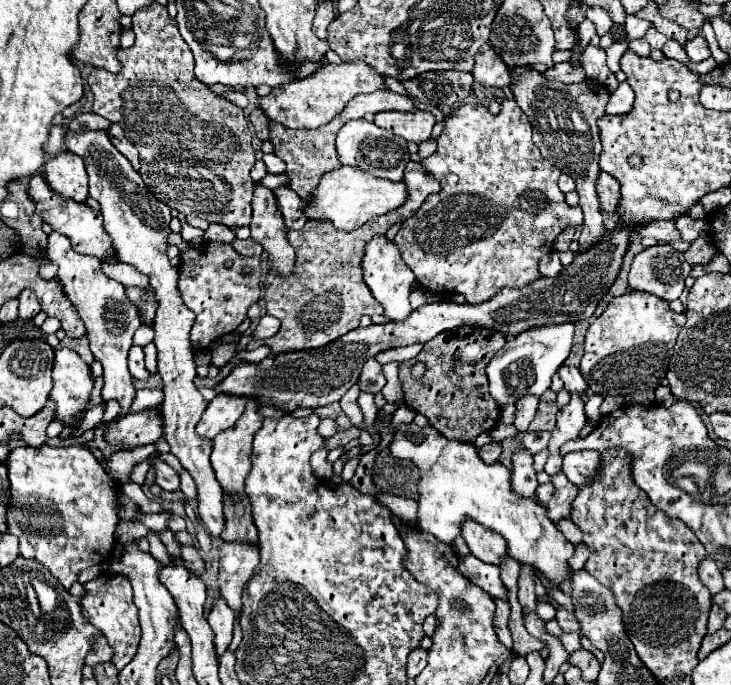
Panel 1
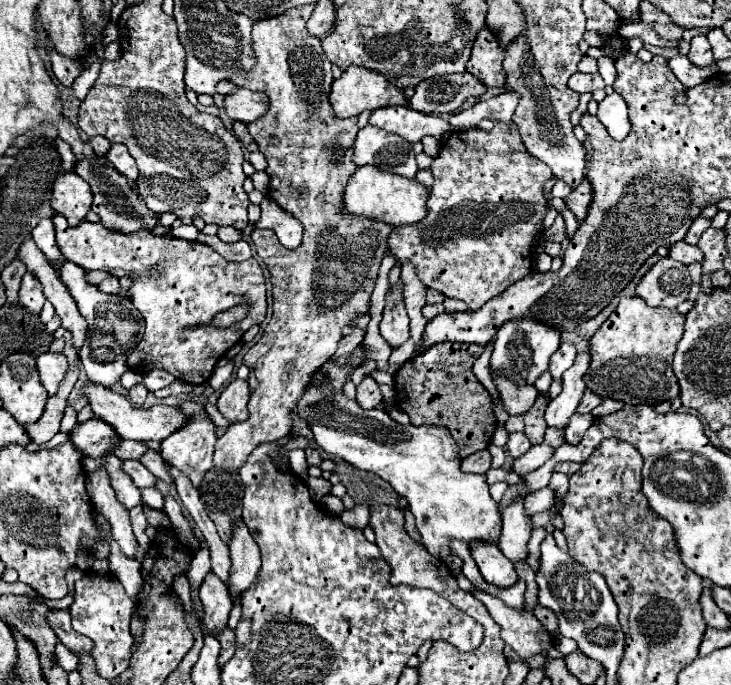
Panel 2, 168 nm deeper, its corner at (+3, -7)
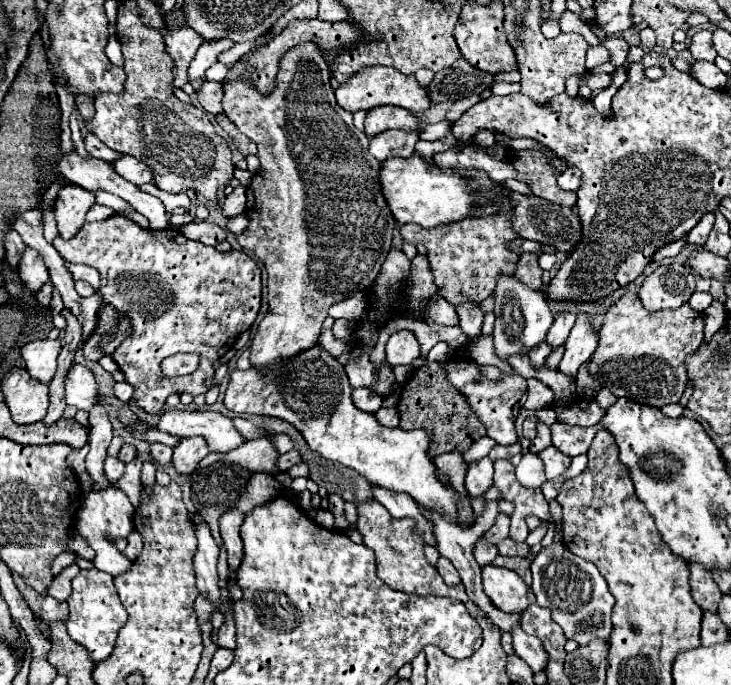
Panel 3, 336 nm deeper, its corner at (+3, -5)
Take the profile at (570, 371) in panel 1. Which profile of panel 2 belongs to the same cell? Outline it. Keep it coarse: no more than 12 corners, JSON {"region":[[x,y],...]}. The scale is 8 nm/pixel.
{"region":[[562,342],[552,354],[550,374],[562,378],[576,356],[570,342]]}

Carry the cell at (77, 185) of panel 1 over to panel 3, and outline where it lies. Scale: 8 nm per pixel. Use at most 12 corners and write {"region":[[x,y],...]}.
{"region":[[66,184],[56,198],[62,238],[74,238],[94,194]]}

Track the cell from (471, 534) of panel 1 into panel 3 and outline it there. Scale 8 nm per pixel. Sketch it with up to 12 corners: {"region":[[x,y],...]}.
{"region":[[482,566],[486,596],[504,612],[528,608],[526,582],[510,568]]}

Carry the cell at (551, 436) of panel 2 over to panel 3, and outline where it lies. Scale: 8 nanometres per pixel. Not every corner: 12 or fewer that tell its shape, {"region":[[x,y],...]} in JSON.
{"region":[[552,424],[552,444],[570,458],[588,452],[596,426]]}

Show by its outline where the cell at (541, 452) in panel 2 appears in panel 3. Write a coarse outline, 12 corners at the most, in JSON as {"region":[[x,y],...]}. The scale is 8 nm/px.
{"region":[[538,422],[538,434],[532,440],[530,452],[546,450],[550,442],[550,428]]}

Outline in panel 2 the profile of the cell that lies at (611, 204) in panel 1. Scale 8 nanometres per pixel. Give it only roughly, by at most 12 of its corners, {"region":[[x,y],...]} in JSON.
{"region":[[588,180],[580,182],[562,198],[578,222],[588,214],[592,188]]}

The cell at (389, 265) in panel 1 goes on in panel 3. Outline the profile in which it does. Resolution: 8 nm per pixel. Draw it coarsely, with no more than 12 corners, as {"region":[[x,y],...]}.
{"region":[[398,330],[386,342],[390,366],[410,364],[420,356],[412,330]]}

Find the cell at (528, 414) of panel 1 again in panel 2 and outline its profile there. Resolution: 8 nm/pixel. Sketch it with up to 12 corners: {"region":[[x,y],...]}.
{"region":[[504,376],[492,382],[508,414],[526,414],[536,402],[534,386],[512,384]]}

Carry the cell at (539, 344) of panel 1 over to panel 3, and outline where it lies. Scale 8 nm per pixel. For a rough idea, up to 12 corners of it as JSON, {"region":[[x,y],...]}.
{"region":[[516,278],[496,290],[502,362],[546,342],[554,322],[540,290]]}

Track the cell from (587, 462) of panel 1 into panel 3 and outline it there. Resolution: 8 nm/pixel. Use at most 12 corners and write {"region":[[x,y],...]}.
{"region":[[556,446],[542,450],[546,478],[562,476],[568,470],[570,456]]}

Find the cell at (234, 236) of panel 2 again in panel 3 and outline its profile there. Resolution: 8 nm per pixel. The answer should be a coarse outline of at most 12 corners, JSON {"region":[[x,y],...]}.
{"region":[[190,222],[180,232],[206,246],[216,246],[227,236],[212,222]]}

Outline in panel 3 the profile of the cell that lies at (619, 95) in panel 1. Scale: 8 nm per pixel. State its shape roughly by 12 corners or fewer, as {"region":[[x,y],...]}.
{"region":[[616,86],[600,90],[592,104],[598,114],[612,118],[612,96]]}

